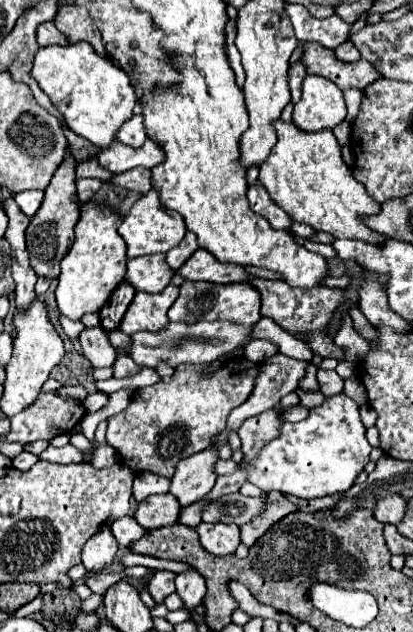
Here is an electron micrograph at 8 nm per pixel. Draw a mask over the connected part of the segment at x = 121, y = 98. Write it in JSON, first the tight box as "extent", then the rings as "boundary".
{"extent":[31,43,137,149],"boundary":[[[89,43],[41,47],[35,55],[31,75],[61,111],[65,123],[99,149],[107,149],[115,141],[119,127],[131,119],[137,103],[129,75],[109,59],[99,57]]]}

